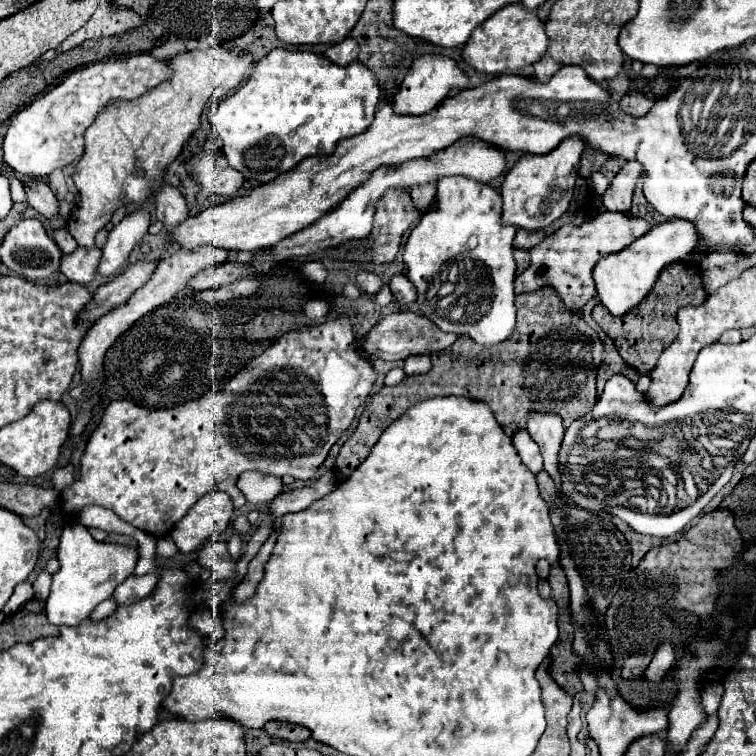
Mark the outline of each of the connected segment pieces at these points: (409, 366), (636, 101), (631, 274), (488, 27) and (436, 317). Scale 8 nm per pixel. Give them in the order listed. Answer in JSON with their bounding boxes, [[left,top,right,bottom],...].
[[404,354,432,374],[620,90,654,116],[594,218,700,316],[462,4,548,74],[402,176,516,346]]

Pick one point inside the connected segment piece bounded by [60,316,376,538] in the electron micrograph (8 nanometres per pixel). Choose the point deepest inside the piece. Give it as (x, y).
(297, 398)

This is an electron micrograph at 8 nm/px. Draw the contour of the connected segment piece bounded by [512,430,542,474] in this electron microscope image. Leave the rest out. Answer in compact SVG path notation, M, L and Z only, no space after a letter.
M518 430L512 440L514 440L514 446L516 446L522 462L530 468L532 474L538 474L542 470L542 456L538 452L538 444L530 438L530 434L526 430Z

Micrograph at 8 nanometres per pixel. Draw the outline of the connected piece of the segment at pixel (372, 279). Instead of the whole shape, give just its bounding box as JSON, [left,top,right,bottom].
[358,272,382,296]

